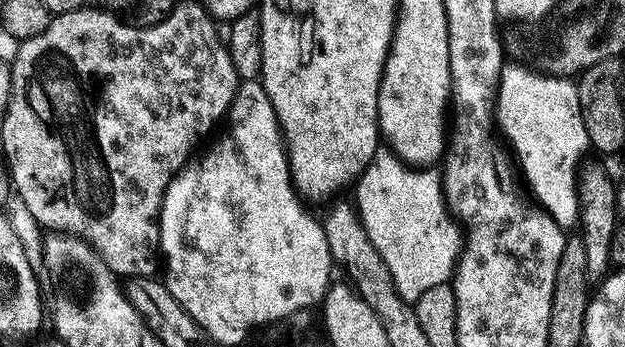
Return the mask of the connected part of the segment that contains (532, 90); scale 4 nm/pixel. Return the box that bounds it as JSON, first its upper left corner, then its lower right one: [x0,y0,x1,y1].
[499,64,590,228]

